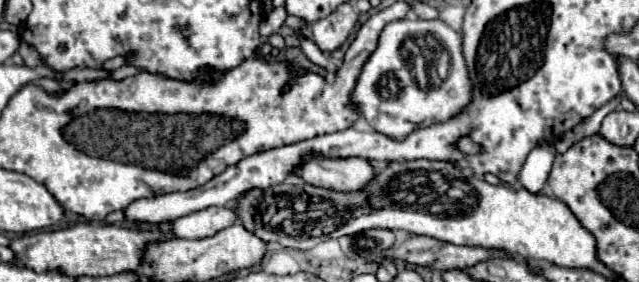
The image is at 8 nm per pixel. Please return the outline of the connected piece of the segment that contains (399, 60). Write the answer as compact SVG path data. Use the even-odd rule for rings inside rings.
M415 18L397 20L385 26L379 38L379 46L373 52L373 56L367 60L367 64L363 66L363 72L353 92L353 102L359 106L367 122L377 132L387 134L395 140L401 140L407 134L411 134L419 126L421 120L429 120L429 122L449 120L451 116L461 112L469 104L469 100L471 100L471 80L469 80L467 66L461 54L461 34L451 30L443 20L415 20ZM425 34L431 34L449 52L451 66L445 80L441 80L439 84L429 84L421 88L417 80L411 76L407 60L403 58L401 50L407 38L417 38ZM391 116L403 122L391 122Z

